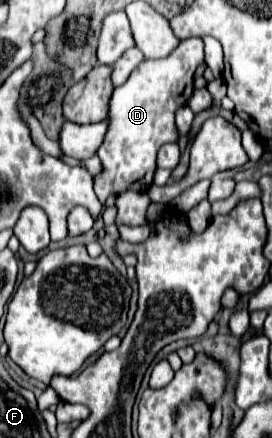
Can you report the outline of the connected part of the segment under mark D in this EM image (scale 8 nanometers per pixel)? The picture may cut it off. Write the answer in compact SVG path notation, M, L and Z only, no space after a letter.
M200 37L186 39L178 45L174 53L170 53L166 59L156 61L142 61L132 77L114 89L112 93L112 113L110 113L110 129L104 145L98 149L98 157L102 159L104 171L94 177L94 191L98 199L104 203L110 193L122 193L122 191L148 191L154 179L156 171L156 153L164 143L176 143L180 139L178 127L176 127L176 111L188 103L188 99L194 93L194 71L196 65L204 61L204 41Z

